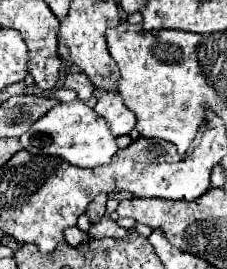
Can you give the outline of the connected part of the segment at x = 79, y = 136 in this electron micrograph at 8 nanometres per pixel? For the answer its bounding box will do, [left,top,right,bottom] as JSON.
[20,98,118,168]

